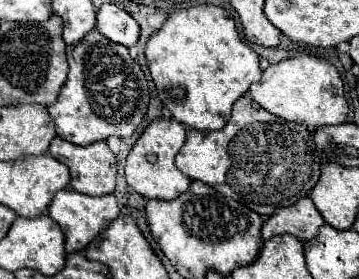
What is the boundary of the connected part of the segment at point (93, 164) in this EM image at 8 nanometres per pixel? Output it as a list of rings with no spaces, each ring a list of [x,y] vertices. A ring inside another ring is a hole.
[[[55,137],[51,141],[49,153],[57,161],[61,161],[61,163],[65,163],[69,167],[69,171],[71,171],[71,187],[75,191],[85,193],[85,195],[107,195],[107,193],[113,193],[115,177],[117,177],[117,159],[115,159],[113,151],[107,147],[105,141],[81,147],[81,145],[69,143],[69,141],[61,139],[61,137]]]

